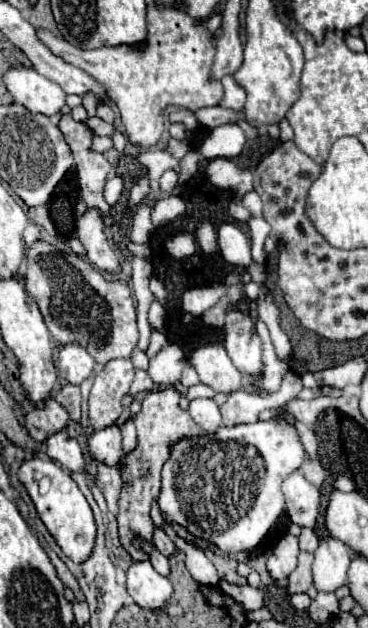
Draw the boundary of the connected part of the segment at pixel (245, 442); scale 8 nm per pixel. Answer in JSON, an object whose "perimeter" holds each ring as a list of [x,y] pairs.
{"perimeter":[[[259,420],[221,428],[217,436],[181,440],[181,444],[173,446],[173,456],[163,466],[161,512],[171,522],[185,526],[193,536],[215,544],[227,554],[253,550],[285,508],[281,482],[295,472],[303,460],[305,448],[295,426],[283,420]]]}

